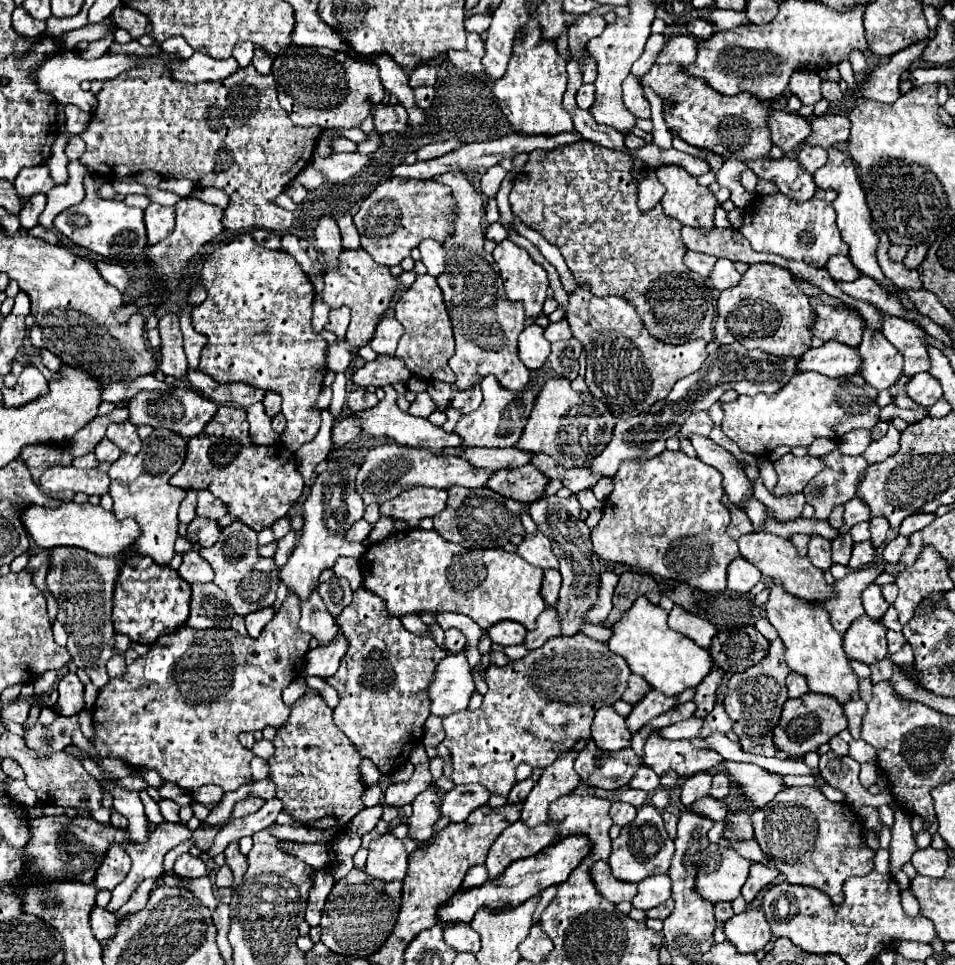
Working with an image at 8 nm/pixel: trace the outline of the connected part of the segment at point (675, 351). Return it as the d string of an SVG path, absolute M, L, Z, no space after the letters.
M585 286L569 298L567 322L573 336L587 352L585 382L589 392L605 402L617 418L629 418L649 410L657 400L667 398L673 384L701 368L707 358L707 342L691 340L689 344L665 344L649 336L635 308L621 296L597 298Z

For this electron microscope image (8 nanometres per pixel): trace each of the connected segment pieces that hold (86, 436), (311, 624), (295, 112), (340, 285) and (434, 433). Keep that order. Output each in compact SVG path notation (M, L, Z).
M115 408L111 414L107 416L95 416L85 428L81 428L73 440L69 442L69 452L73 456L85 456L89 452L95 450L95 446L105 438L105 430L109 424L113 422L125 422L127 416L127 408Z
M325 570L319 576L319 580L317 580L313 592L309 594L309 598L301 602L301 620L299 620L299 626L305 632L309 632L313 638L317 638L321 644L327 644L327 642L333 642L333 640L339 638L339 626L337 626L335 618L329 614L329 610L325 608L321 596L317 592L317 586L321 582L329 580L331 576L333 576L333 572Z
M289 46L281 52L273 62L273 78L279 92L279 104L287 110L293 122L299 126L321 126L321 128L355 128L363 122L363 118L371 116L373 104L381 102L385 96L385 88L379 80L379 72L375 64L355 60L345 52L333 52L329 48L297 48Z
M357 248L357 250L343 250L343 254L337 258L337 266L325 268L323 284L325 286L321 292L321 300L325 304L329 304L331 308L341 308L341 306L351 308L351 324L347 328L345 341L339 341L329 347L326 354L328 370L345 372L352 359L350 346L361 348L371 342L379 320L385 316L391 304L391 298L397 290L397 278L389 272L387 266L377 264L363 248Z
M385 386L385 398L373 408L373 410L365 410L365 412L357 412L357 424L361 424L361 430L371 434L371 436L389 436L393 440L397 440L403 446L411 446L411 448L425 448L431 452L439 452L443 448L455 448L461 444L461 438L457 434L449 434L443 428L433 426L429 420L425 418L415 418L407 412L401 412L395 404L395 396L397 392L393 390L393 386Z

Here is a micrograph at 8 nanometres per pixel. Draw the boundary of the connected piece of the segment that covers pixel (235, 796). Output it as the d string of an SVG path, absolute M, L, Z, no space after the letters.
M253 782L243 784L243 786L241 786L239 790L235 790L235 792L225 792L223 798L221 798L221 802L211 810L211 814L205 818L203 824L209 824L209 826L213 826L213 824L221 824L221 826L227 824L229 818L231 818L231 810L233 810L235 802L239 802L239 800L243 800L243 798L249 796L251 784L253 784Z

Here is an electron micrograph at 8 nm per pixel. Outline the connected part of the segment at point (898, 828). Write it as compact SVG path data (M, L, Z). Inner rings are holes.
M895 808L895 824L891 828L891 872L895 874L897 870L903 868L905 862L911 860L913 852L917 850L915 836L909 824L909 818L901 808Z

